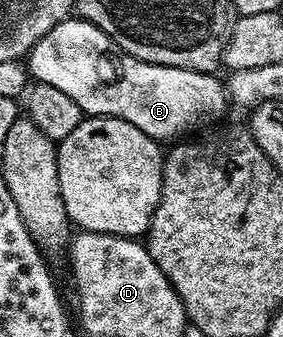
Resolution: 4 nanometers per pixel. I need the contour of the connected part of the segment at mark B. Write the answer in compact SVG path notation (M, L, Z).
M69 16L51 28L31 49L25 59L25 66L34 81L49 84L72 97L84 115L123 119L160 144L190 135L187 133L215 121L229 107L226 85L221 78L215 78L217 76L214 73L199 73L137 60L124 52L101 28L78 16Z

